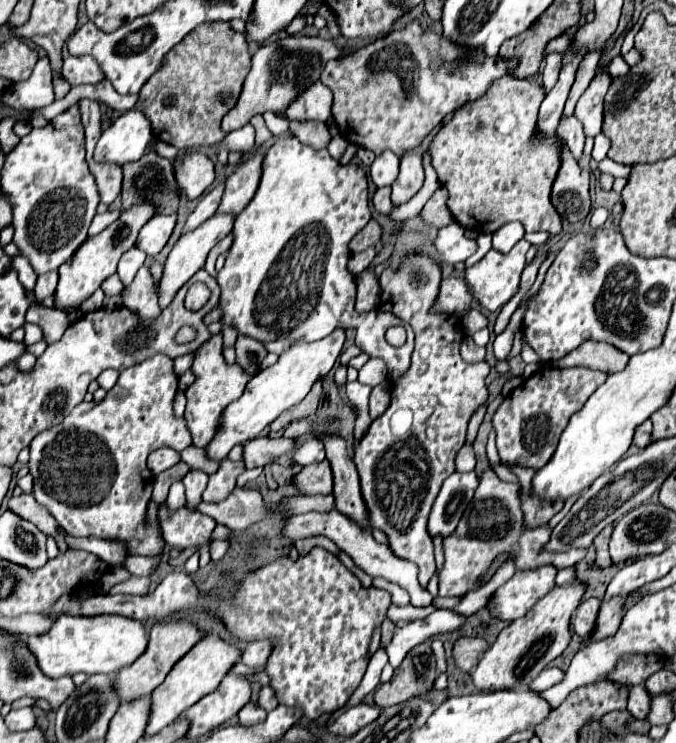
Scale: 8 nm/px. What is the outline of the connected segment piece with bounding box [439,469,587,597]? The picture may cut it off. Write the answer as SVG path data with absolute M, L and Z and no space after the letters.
M491 469L483 471L481 483L465 509L455 533L443 541L445 567L439 575L439 597L463 597L481 585L483 575L493 565L497 555L507 553L507 559L515 559L515 569L537 569L537 565L553 565L555 569L565 569L577 565L587 549L571 549L561 553L545 551L549 543L551 527L541 525L535 529L525 527L521 511L521 487L517 483L501 481Z

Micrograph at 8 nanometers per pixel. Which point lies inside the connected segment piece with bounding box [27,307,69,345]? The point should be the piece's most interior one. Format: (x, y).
(53, 323)

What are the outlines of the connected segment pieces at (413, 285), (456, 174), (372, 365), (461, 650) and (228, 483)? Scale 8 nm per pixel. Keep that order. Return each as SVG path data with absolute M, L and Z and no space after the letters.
M423 253L407 255L399 265L399 269L385 267L379 277L379 287L381 287L379 309L393 313L395 317L407 321L413 327L415 349L411 355L411 367L399 379L391 381L389 409L371 423L371 427L355 447L355 457L353 457L359 471L361 493L371 513L369 517L371 529L379 529L387 535L387 545L393 551L393 555L413 561L419 567L417 579L423 589L427 587L429 579L435 573L433 541L425 529L429 511L441 489L441 483L445 481L445 477L449 477L455 471L455 457L465 443L467 423L471 415L481 405L487 403L485 379L489 375L487 363L467 363L461 359L459 347L461 341L465 339L465 333L461 329L461 319L445 311L431 311L439 295L439 283L441 283L441 265L433 257Z
M511 75L501 77L493 81L483 97L455 111L433 137L429 145L431 165L439 175L439 183L449 191L447 207L461 227L477 233L495 233L505 223L519 221L527 233L547 231L557 235L561 231L561 217L549 201L553 177L557 177L557 167L561 167L561 145L557 145L557 137L545 137L539 143L533 143L537 113L543 99L545 89L535 81L517 79Z
M371 357L361 369L359 369L359 383L375 387L383 381L383 361L377 357Z
M461 637L455 647L453 647L453 655L455 655L455 661L457 661L457 667L463 669L465 673L471 673L473 667L479 663L481 655L487 651L489 643L481 637Z
M223 461L219 471L209 477L207 489L202 494L202 501L207 503L217 503L222 501L235 489L235 479L243 471L243 465L237 461Z

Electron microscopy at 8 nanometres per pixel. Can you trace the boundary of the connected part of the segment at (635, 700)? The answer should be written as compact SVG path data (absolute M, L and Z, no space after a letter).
M635 685L629 689L627 711L633 713L633 717L645 719L645 715L649 713L649 705L651 705L651 695L647 693L647 689L643 685Z

